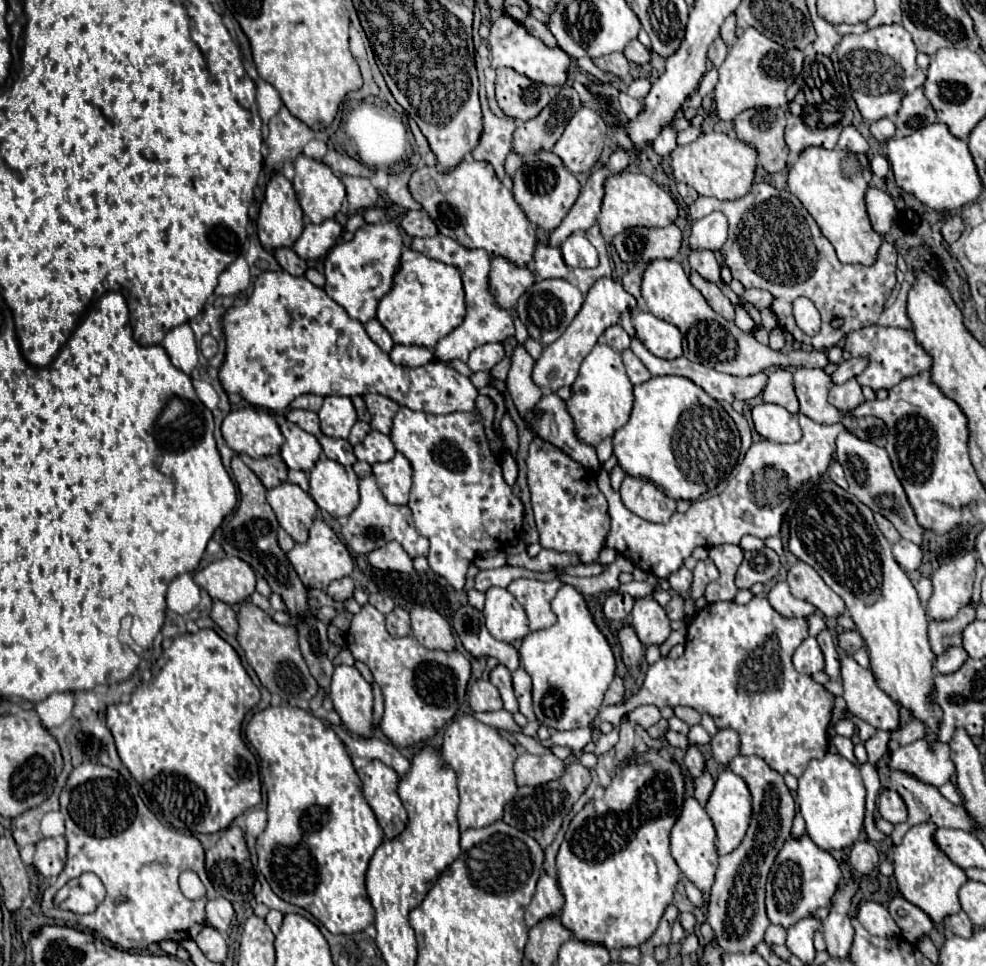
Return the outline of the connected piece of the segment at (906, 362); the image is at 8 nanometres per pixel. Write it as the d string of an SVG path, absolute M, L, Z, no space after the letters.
M871 325L863 327L859 331L851 331L845 339L845 347L851 351L853 357L865 357L869 365L865 371L857 377L859 385L867 385L871 389L889 389L897 385L903 377L917 375L931 367L931 355L915 343L915 333L911 329L901 327L883 327L883 325Z

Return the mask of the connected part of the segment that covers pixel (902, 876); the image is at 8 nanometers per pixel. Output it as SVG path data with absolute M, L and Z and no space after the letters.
M921 823L921 825L911 827L899 845L891 845L887 849L885 857L893 865L893 871L895 871L893 875L897 879L901 895L909 903L923 907L923 911L927 911L927 915L931 915L935 929L943 933L945 931L943 919L947 919L947 915L957 915L961 911L957 893L959 893L961 885L967 881L967 875L961 867L953 865L943 851L939 851L939 847L933 841L935 829L937 827L933 823Z

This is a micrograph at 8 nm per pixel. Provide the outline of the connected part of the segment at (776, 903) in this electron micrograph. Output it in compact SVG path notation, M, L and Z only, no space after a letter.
M807 835L801 839L787 839L779 851L769 879L767 879L767 917L771 923L789 929L799 919L811 917L819 907L827 907L841 883L843 875L839 863L823 849L819 849Z

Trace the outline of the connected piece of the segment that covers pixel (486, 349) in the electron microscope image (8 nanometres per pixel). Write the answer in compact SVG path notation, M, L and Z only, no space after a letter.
M485 343L483 347L471 351L467 365L473 371L491 371L491 367L499 363L499 359L503 359L503 343Z

